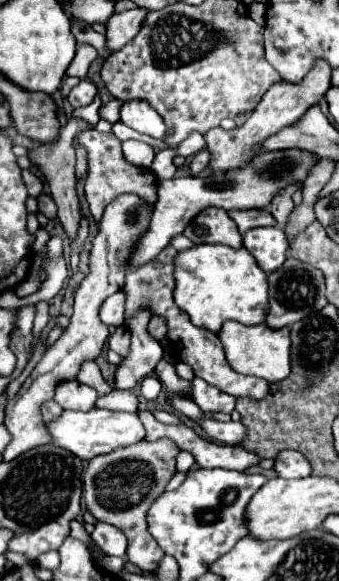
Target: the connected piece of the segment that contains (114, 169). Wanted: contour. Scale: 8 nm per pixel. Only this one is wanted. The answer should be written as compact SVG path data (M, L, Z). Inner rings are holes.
M83 131L77 135L77 141L87 147L89 153L89 173L85 179L85 199L89 203L91 215L95 223L101 221L103 209L107 203L111 203L117 195L123 193L135 193L139 195L145 203L155 205L157 203L157 177L153 175L151 169L141 169L137 165L131 165L125 161L121 153L121 141L113 133L99 133L99 131Z

